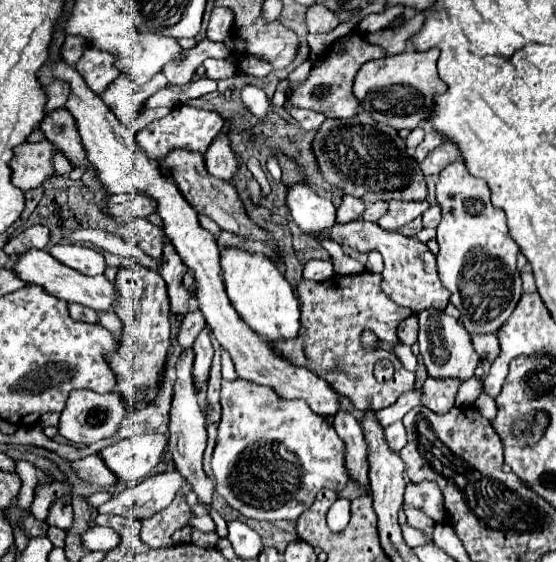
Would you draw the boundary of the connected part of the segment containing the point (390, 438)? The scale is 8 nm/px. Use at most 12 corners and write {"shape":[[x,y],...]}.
{"shape":[[401,421],[385,429],[391,451],[405,447],[407,433]]}

